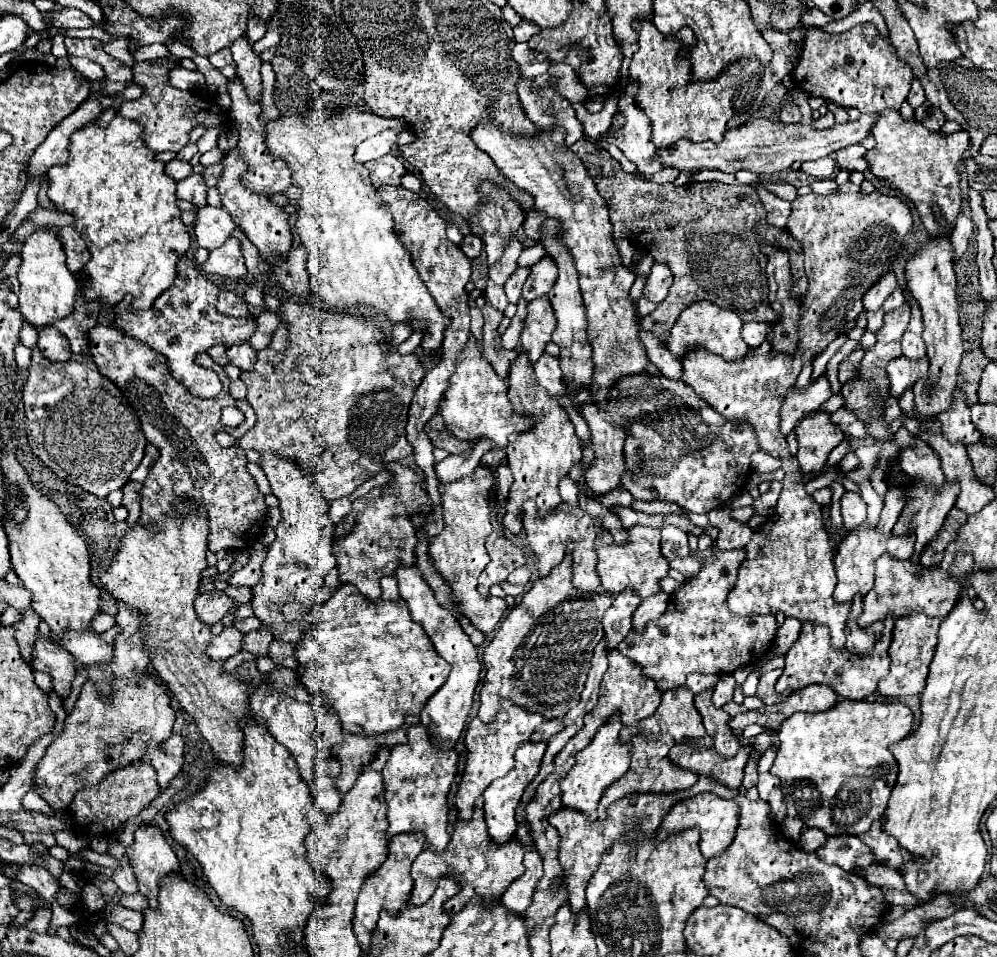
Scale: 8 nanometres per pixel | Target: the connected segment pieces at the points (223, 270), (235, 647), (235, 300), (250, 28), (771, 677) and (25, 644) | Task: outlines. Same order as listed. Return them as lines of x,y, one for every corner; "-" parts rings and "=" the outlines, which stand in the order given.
229,236
229,240
221,246
209,252
209,258
201,264
203,272
211,278
241,278
247,274
245,260
239,248
237,238
=
229,626
219,636
211,638
211,642
205,648
205,654
217,662
227,660
241,650
241,640
243,640
243,634
235,626
=
221,292
219,302
217,302
217,312
223,312
233,318
243,318
249,314
249,308
243,298
239,298
235,292
=
249,18
245,36
247,36
247,40
253,40
253,44
255,44
257,40
261,40
261,38
265,36
265,22
257,22
257,20
=
773,670
769,674
763,674
759,678
759,688
757,688
757,696
765,702
765,704
777,704
779,700
786,698
789,694
779,694
775,692
775,682
781,676
781,670
=
25,612
23,614
23,620
19,624
15,624
15,638
21,646
21,654
23,654
23,660
31,666
31,660
33,660
33,642
37,640
37,628
39,628
39,622
41,618
35,614
35,612

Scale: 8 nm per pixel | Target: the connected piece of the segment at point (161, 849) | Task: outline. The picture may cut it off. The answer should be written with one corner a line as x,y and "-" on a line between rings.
139,828
135,832
135,842
127,850
131,858
131,868
139,882
139,892
149,900
155,910
159,896
159,882
171,872
179,870
179,860
163,836
155,828

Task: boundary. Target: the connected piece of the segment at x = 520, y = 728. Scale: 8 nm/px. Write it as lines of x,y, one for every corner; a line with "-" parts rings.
501,700
501,708
497,710
497,716
493,722
485,724
479,718
473,718
469,722
469,730
465,736
465,744
467,744
467,766
465,766
465,774
461,778
459,784
459,792
455,796
455,804
459,808
459,820
469,820
473,814
473,806
475,800
487,790
487,786
495,780
505,776
511,768
513,768
513,754
517,750
517,746
525,740
529,740
529,736
533,734
533,730
543,722
545,718
541,718
541,714
537,712
529,712
527,708
521,708
519,704
513,704
511,700

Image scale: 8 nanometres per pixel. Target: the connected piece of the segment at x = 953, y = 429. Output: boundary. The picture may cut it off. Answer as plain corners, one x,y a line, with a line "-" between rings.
961,388
953,390
953,402
951,408
941,412
937,416
937,420
941,422
941,430
945,436
949,436
949,440
957,442
961,440
963,444
973,444
979,442
981,436
979,432
973,428
971,420
969,420
969,406
967,406
967,396

